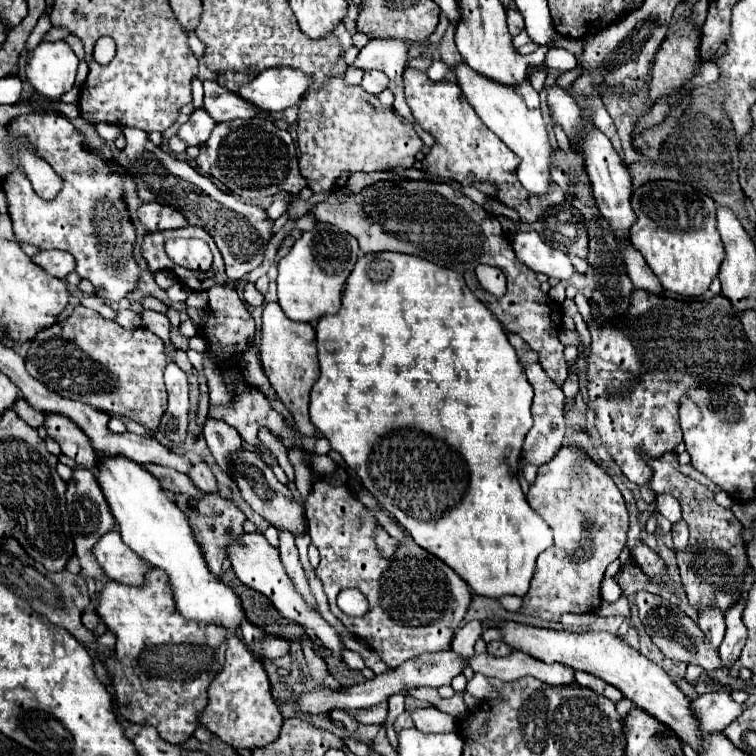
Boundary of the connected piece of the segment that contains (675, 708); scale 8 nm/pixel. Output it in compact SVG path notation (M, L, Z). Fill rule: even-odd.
M492 620L492 626L500 628L504 634L504 642L516 650L522 650L542 662L560 662L574 670L590 672L608 684L616 686L636 708L642 708L656 720L670 726L684 742L688 742L696 752L702 752L700 740L702 734L698 732L698 722L690 710L688 696L674 684L674 680L664 672L660 666L650 662L638 650L630 648L620 636L608 632L564 632L564 630L546 630L546 628L532 628L514 622L498 622Z

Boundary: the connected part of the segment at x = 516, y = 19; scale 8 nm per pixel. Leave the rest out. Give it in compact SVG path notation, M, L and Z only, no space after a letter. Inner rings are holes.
M508 10L508 28L510 28L512 36L516 36L524 30L524 18L518 10Z

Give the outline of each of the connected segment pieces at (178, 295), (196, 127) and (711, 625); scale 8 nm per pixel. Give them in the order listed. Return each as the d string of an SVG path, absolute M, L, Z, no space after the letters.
M176 282L176 284L174 284L172 288L168 288L166 292L168 292L168 296L170 296L172 302L186 302L188 296L190 296L190 290L188 290L182 282Z
M198 108L190 116L190 120L180 128L178 136L182 140L186 140L190 146L200 146L200 144L204 144L208 140L214 126L216 126L216 120L204 108Z
M706 608L706 612L698 612L698 626L704 630L710 644L718 648L724 638L724 614L718 612L718 608Z

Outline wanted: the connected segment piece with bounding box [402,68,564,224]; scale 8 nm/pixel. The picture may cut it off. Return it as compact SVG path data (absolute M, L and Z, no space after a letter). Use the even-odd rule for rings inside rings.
M406 68L404 72L404 96L406 102L418 120L418 124L434 136L434 146L422 160L422 170L432 176L442 176L460 182L462 186L474 186L488 198L496 198L498 202L514 208L520 214L520 220L532 224L538 216L548 208L556 206L564 200L564 192L550 182L550 192L542 196L530 196L526 188L518 182L516 168L518 156L494 134L490 132L484 122L478 118L474 108L462 98L462 90L454 82L436 82L432 84L426 72L418 72Z

